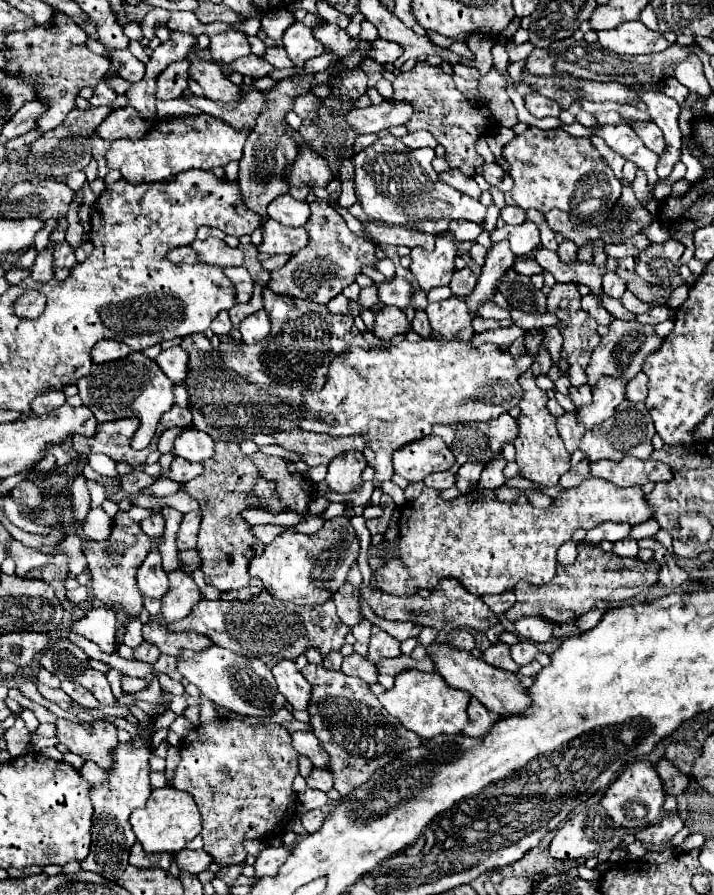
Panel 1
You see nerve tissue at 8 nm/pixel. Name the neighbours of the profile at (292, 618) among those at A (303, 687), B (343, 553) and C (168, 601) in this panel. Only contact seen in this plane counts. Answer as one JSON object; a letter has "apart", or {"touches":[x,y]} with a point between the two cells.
{"A":{"touches":[283,658]},"B":{"touches":[294,603]},"C":{"touches":[185,616]}}

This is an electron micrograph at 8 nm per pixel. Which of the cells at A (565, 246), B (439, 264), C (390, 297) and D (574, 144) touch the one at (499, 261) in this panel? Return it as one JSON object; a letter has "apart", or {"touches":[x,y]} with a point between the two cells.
{"A":"apart","B":"apart","C":"apart","D":"apart"}

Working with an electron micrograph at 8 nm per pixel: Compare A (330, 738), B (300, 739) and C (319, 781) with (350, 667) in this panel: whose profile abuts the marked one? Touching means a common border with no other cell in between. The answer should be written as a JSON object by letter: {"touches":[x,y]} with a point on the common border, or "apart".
{"A":{"touches":[355,676]},"B":"apart","C":"apart"}

